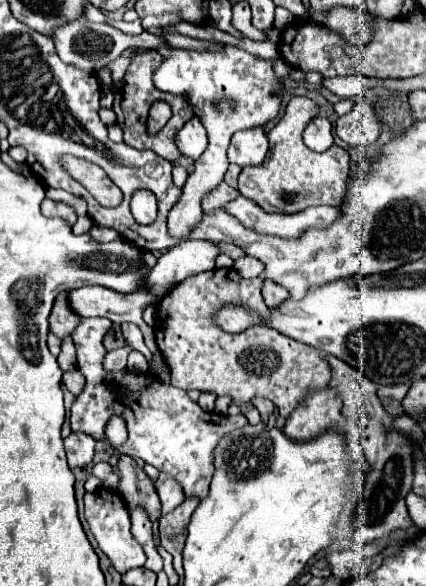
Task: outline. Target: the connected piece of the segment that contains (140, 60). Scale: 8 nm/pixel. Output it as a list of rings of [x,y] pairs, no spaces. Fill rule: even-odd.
[[[139,50],[139,52],[133,52],[131,54],[131,64],[125,72],[125,78],[123,78],[123,86],[119,90],[115,90],[115,102],[113,102],[113,110],[117,114],[117,124],[123,128],[123,134],[125,134],[125,142],[133,148],[139,148],[139,150],[153,150],[155,154],[159,154],[161,158],[173,162],[179,158],[179,150],[175,146],[175,132],[181,130],[181,126],[193,116],[193,110],[191,106],[187,104],[187,100],[181,96],[171,96],[171,94],[163,94],[159,90],[155,90],[153,86],[153,72],[155,68],[159,66],[161,62],[161,54],[159,52],[153,52],[153,50]],[[157,100],[163,100],[171,106],[173,110],[173,116],[169,118],[169,122],[157,132],[157,134],[147,134],[147,110],[151,108],[153,102]]]

